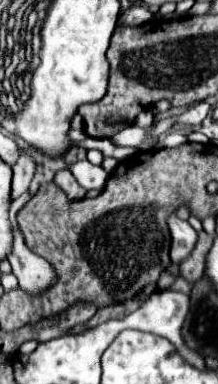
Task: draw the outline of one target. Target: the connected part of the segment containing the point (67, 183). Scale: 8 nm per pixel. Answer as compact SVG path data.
M63 169L63 171L59 171L57 175L55 175L55 179L53 179L53 183L69 197L69 201L75 201L75 199L83 199L83 195L85 195L85 189L75 181L75 177L71 175L71 171L69 169Z

